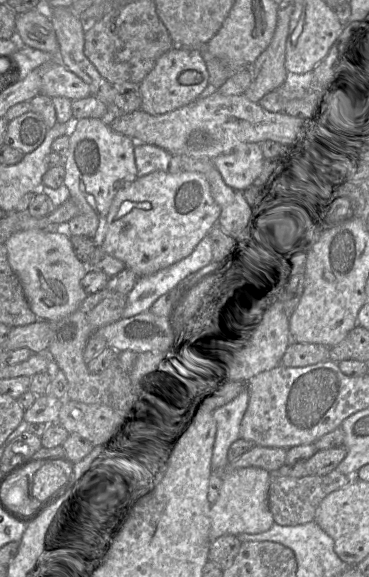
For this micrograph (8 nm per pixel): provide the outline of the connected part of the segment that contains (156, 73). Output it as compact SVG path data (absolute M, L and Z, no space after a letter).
M173 47L156 61L153 69L141 81L141 110L152 115L163 115L197 100L209 85L206 62L198 49Z

